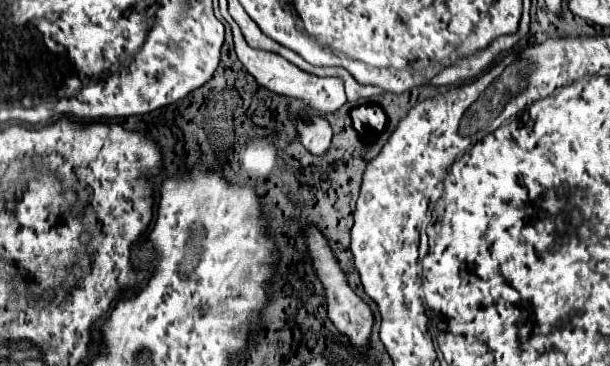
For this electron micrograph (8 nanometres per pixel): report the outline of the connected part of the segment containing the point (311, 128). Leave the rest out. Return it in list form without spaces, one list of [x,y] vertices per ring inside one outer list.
[[[310,116],[310,122],[302,122],[296,118],[296,130],[298,130],[298,140],[310,150],[312,154],[324,154],[330,148],[332,140],[332,128],[326,118],[322,116]]]

